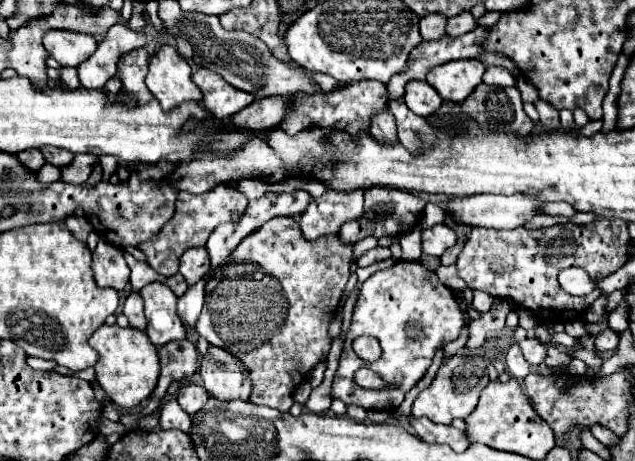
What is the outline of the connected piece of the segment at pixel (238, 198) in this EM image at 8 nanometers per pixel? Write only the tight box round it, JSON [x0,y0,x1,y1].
[139,186,247,276]

